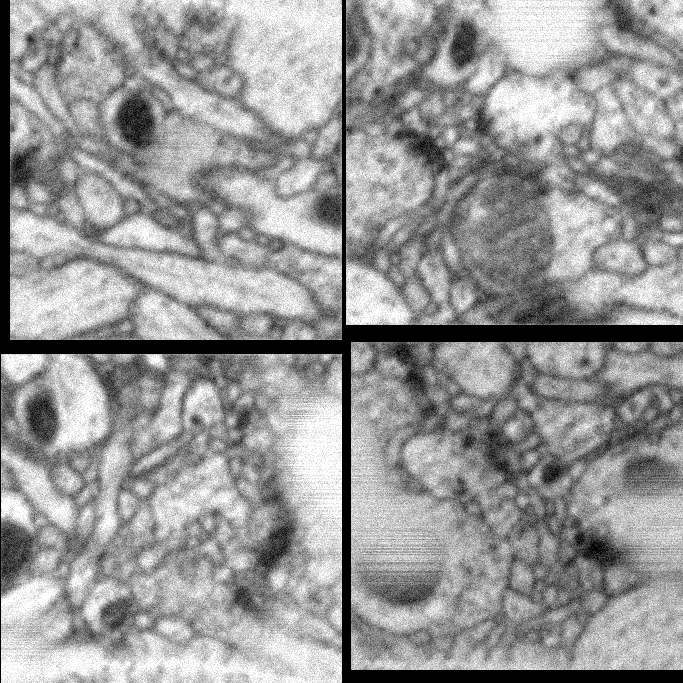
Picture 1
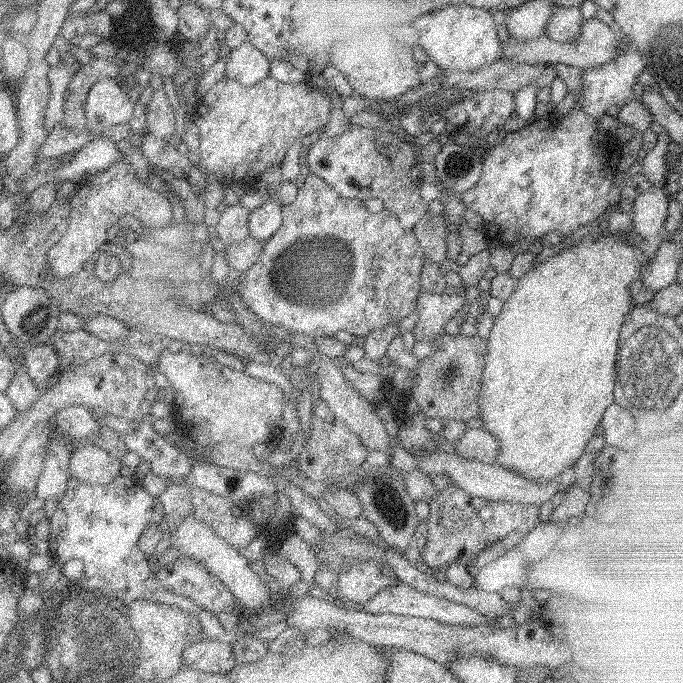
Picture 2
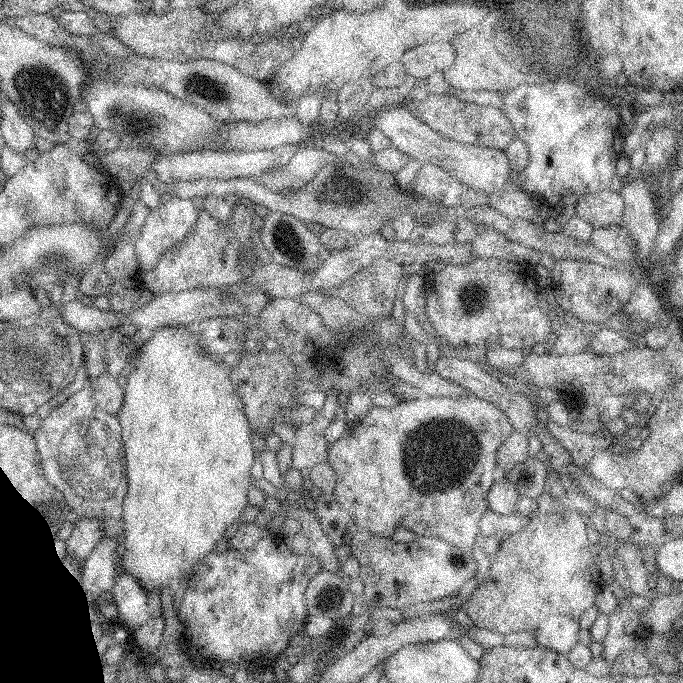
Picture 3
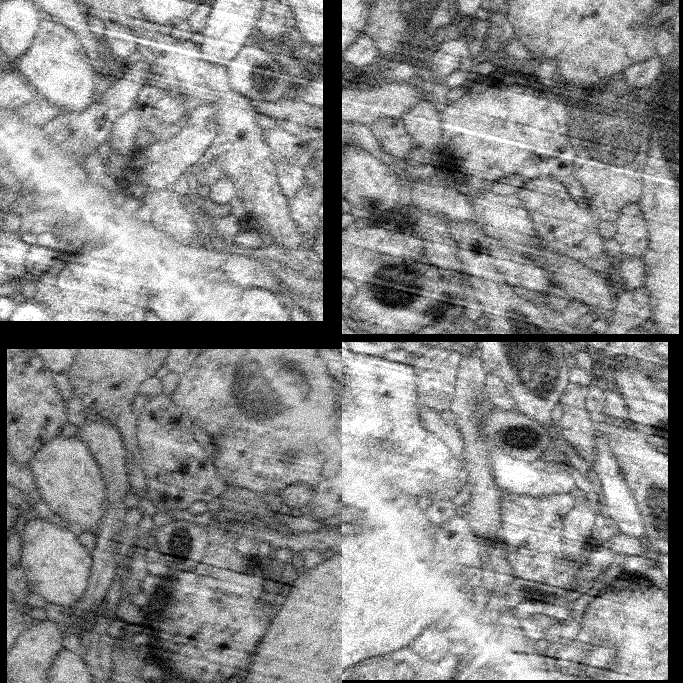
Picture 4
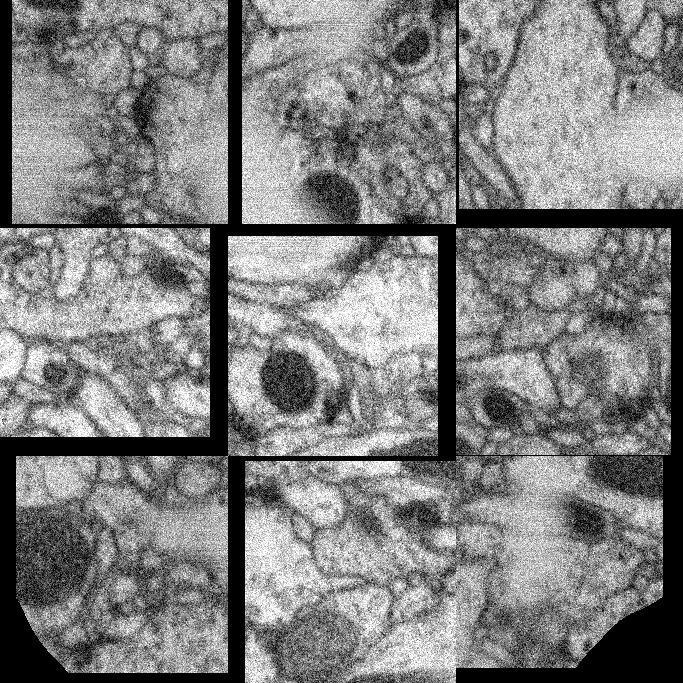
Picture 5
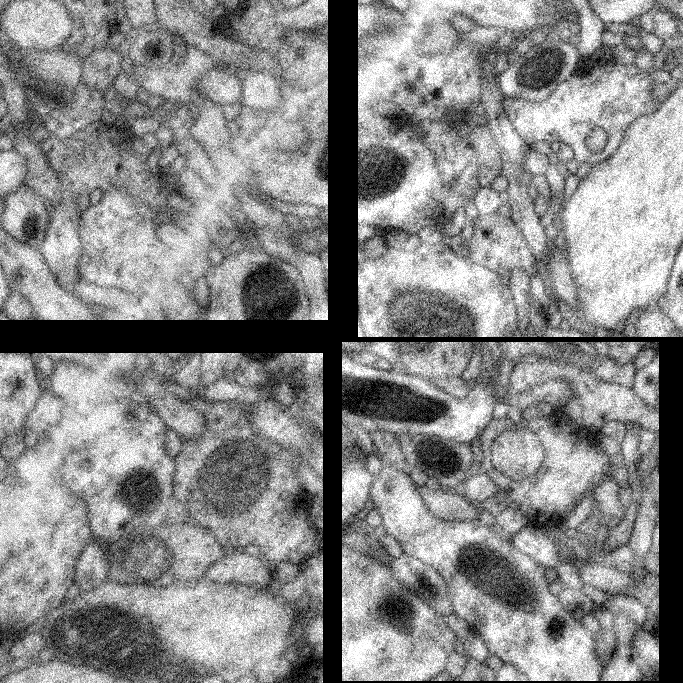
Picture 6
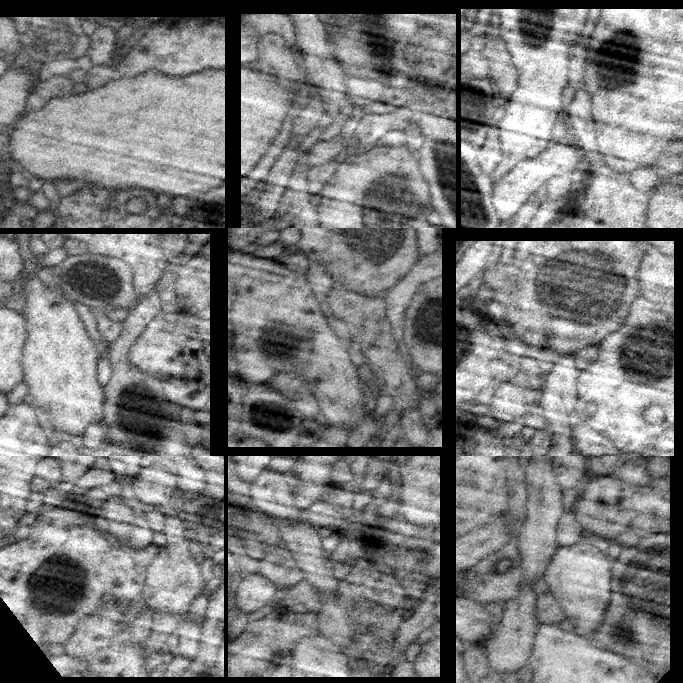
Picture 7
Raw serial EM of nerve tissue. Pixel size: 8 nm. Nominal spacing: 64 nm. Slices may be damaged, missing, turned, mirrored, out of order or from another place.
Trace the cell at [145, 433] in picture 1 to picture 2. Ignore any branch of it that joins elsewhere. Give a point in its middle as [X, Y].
[75, 117]

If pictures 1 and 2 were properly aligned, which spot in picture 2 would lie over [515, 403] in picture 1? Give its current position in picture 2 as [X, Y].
[409, 97]

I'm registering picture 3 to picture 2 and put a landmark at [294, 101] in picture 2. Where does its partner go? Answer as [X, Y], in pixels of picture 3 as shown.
[507, 613]

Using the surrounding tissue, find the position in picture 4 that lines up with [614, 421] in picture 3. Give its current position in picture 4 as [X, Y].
[211, 192]

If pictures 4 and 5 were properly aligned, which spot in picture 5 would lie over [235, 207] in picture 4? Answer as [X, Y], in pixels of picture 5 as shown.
[150, 273]

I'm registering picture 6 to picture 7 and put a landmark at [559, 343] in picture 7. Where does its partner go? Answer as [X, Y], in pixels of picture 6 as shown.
[199, 426]

